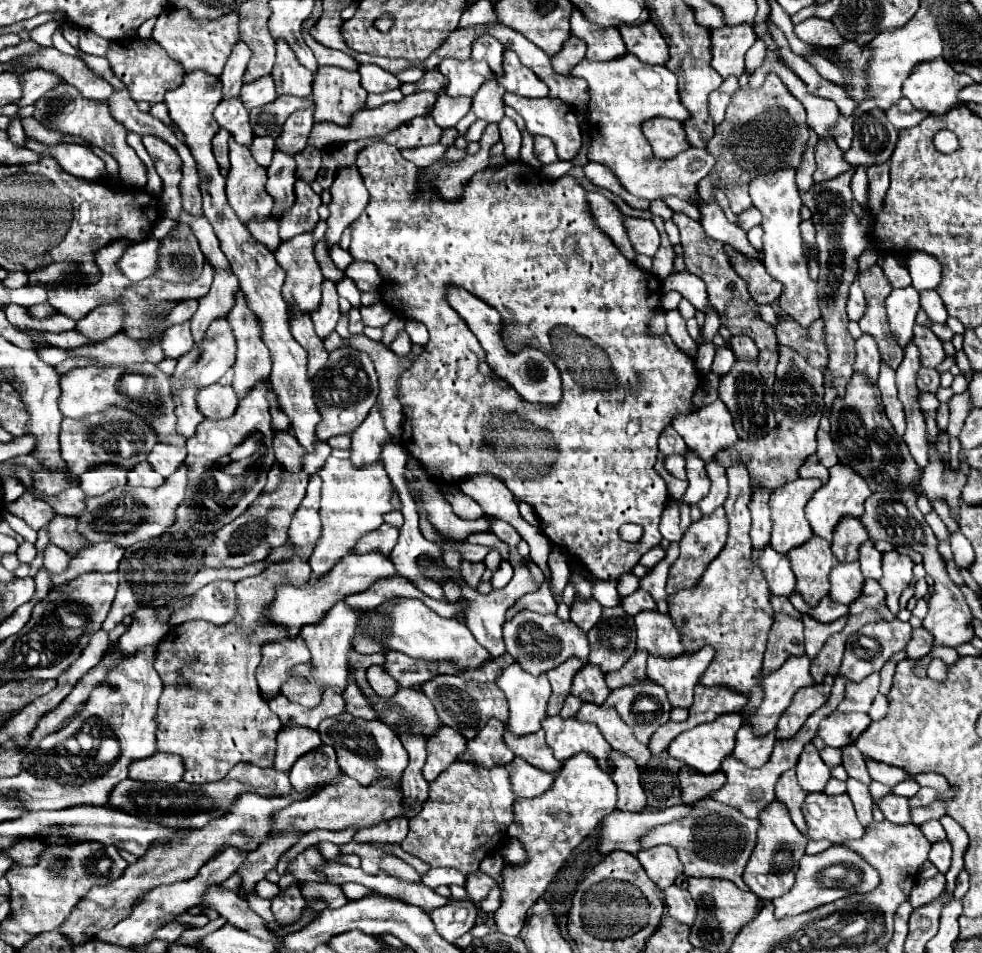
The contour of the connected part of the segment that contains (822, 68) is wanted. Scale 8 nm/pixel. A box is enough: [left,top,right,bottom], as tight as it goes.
[807,55,849,91]

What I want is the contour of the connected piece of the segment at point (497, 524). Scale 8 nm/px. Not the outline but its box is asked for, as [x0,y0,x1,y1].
[419,519,537,657]

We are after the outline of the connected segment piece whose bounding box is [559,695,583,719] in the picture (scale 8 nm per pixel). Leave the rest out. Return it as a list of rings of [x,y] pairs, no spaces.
[[[569,695],[567,699],[565,699],[565,703],[563,703],[563,709],[561,709],[561,717],[563,719],[569,719],[569,717],[575,717],[575,711],[577,711],[577,707],[581,707],[581,699],[577,699],[577,697],[573,697],[573,695]]]

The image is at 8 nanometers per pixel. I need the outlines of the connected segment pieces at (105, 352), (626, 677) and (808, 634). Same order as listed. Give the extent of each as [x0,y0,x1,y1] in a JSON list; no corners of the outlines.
[[71,333,165,365],[605,651,647,691],[801,615,847,659]]

